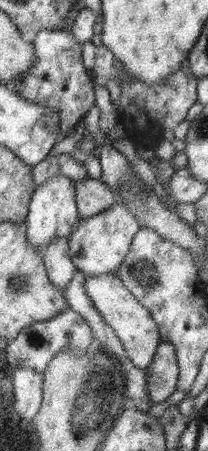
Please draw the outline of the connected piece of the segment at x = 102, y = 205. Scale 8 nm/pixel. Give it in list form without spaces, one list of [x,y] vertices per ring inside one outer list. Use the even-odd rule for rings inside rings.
[[[87,177],[81,181],[72,181],[75,185],[75,201],[81,217],[92,217],[111,208],[117,202],[111,185],[101,179]]]

